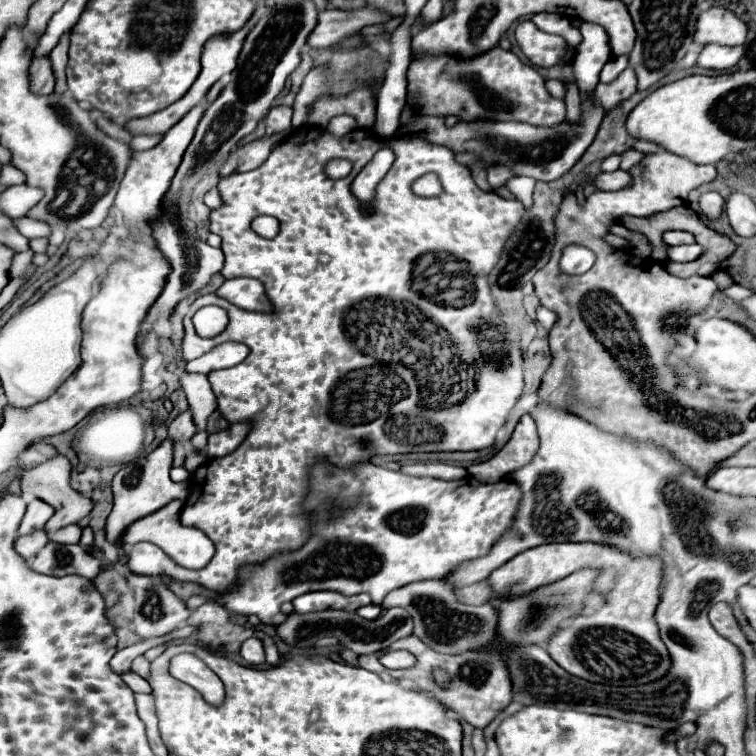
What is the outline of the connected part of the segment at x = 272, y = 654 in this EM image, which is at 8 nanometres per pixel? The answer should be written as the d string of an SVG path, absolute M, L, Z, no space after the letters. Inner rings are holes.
M259 634L259 638L261 638L261 642L265 644L265 648L267 648L267 664L271 664L271 666L277 666L279 664L279 652L277 652L277 646L273 644L273 640L267 636L267 634Z

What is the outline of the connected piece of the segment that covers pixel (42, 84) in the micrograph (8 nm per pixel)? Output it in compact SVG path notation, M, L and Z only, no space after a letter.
M33 58L29 68L29 84L35 94L51 94L53 92L53 78L51 78L51 64L49 58Z

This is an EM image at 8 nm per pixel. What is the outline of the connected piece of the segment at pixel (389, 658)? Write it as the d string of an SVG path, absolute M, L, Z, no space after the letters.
M387 652L381 656L381 664L385 668L409 668L415 664L415 658L407 652Z

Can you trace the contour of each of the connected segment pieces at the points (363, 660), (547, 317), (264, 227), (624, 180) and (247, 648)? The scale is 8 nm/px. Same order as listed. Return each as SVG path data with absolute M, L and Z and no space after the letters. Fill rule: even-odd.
M367 654L367 656L361 656L359 658L359 666L365 668L365 670L371 670L371 672L381 674L385 668L381 664L375 664L377 660L379 660L379 654Z
M539 308L539 310L537 310L537 320L543 324L545 330L551 330L551 326L553 326L555 320L557 320L557 314L551 312L551 310L547 310L547 308Z
M259 216L253 220L252 229L265 238L273 238L279 232L279 222L271 216Z
M615 170L611 174L599 174L591 180L591 184L595 184L599 190L621 190L621 188L629 188L633 182L633 176L625 170Z
M257 638L245 640L240 647L239 653L249 665L257 666L265 662L263 644L261 644Z

